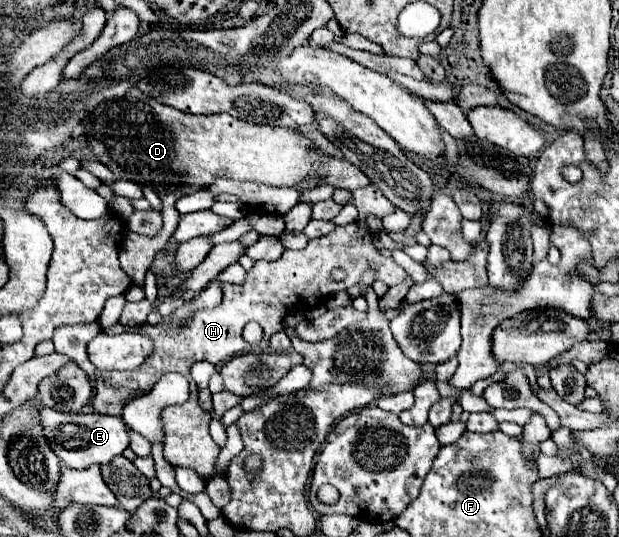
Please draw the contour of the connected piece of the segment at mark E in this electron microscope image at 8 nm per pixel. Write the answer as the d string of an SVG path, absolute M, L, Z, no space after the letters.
M38 407L38 419L44 429L44 437L48 439L48 445L54 449L58 459L72 469L106 465L116 455L120 455L130 443L122 417L110 417L110 415L98 415L98 413L92 413L92 415L60 413L48 407Z

